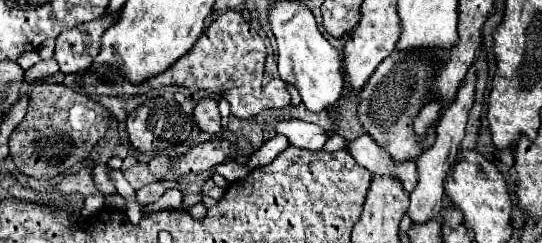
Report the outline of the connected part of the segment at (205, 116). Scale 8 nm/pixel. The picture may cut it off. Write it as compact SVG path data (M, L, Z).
M210 97L202 99L196 107L194 107L194 123L200 131L204 133L218 133L220 131L220 113L218 113L218 103Z

